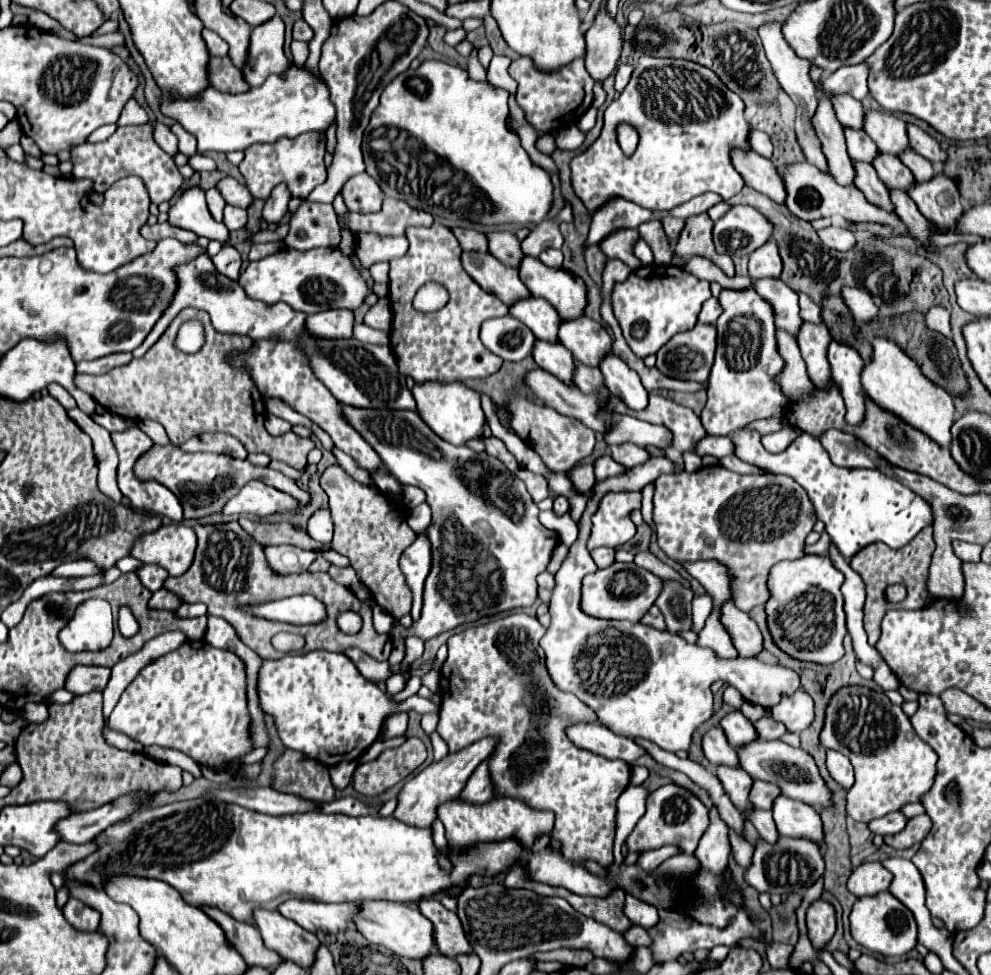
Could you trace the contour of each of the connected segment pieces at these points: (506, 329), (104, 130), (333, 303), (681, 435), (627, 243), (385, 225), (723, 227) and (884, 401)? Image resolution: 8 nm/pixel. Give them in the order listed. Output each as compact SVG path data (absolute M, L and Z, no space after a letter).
M513 316L489 318L481 326L481 342L503 360L523 360L531 354L535 336L533 332Z
M107 124L107 126L101 126L101 128L97 128L89 138L87 138L87 142L101 142L101 140L107 140L113 132L117 130L117 126L115 124Z
M283 248L273 256L267 256L259 262L251 262L247 270L241 274L239 284L243 286L249 298L275 304L285 302L297 312L317 314L323 310L357 310L361 304L374 305L378 297L369 290L361 272L355 268L349 256L345 256L339 248L313 248L313 250L291 250Z
M607 394L607 400L611 402L611 408L615 410L615 414L631 414L631 416L635 416L635 418L639 418L639 420L645 420L645 422L651 422L651 424L661 424L661 426L665 426L665 428L671 430L673 440L671 440L671 446L667 446L667 450L655 450L655 446L645 446L645 450L647 450L653 458L665 456L665 458L671 458L671 462L679 462L679 470L675 470L677 474L683 472L683 452L691 452L691 450L695 448L695 442L699 442L701 438L707 436L707 432L705 432L703 426L701 426L699 416L695 416L689 408L679 406L677 402L671 402L669 398L663 398L663 396L659 396L659 394L649 394L649 404L647 404L647 408L641 410L641 412L635 412L635 410L627 408L627 404L625 404L621 398L613 396L613 394Z
M617 230L611 236L607 236L599 246L601 246L601 250L609 258L619 258L627 266L631 266L633 270L637 270L641 266L641 262L631 252L633 250L633 244L637 242L637 238L639 238L637 230Z
M385 198L383 210L377 214L355 214L347 216L347 224L353 234L359 232L377 232L381 236L403 236L407 226L431 226L433 216L411 208L407 202Z
M733 206L713 226L713 242L719 254L745 256L771 238L771 222L751 206Z
M873 338L871 346L873 346L871 360L865 362L861 370L861 384L869 394L869 398L881 408L897 414L907 424L925 432L929 438L939 442L939 446L949 446L951 444L949 430L951 424L955 422L953 398L937 384L931 384L929 378L917 366L917 362L913 362L907 354L903 354L899 346L895 346L895 342L889 342L887 338Z

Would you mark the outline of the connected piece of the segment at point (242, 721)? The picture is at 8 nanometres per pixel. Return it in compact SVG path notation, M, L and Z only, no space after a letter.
M203 640L185 642L175 652L161 656L139 672L139 676L125 688L121 700L113 708L109 716L109 726L141 742L143 746L157 744L163 748L175 748L191 756L201 766L207 766L211 770L225 770L229 760L251 752L245 666L233 652L213 648Z

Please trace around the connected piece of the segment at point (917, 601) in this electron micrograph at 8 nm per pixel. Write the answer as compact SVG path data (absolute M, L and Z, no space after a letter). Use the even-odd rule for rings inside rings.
M929 525L923 528L907 546L903 546L899 550L883 546L883 542L875 542L875 544L865 546L861 552L857 552L853 556L851 568L861 574L861 578L865 580L865 586L867 586L867 598L865 598L865 606L863 606L863 614L865 614L863 624L865 624L865 632L869 636L871 646L875 646L879 640L881 618L889 608L917 610L917 608L923 608L935 600L935 596L929 594L929 590L927 590L927 570L931 566L931 554L933 552L935 552L935 540L933 540L933 528ZM891 584L905 584L909 596L897 604L887 602L885 588Z

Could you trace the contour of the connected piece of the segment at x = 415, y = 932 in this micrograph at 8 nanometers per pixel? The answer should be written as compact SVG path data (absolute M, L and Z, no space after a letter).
M363 900L359 904L359 912L353 916L353 922L357 930L371 942L385 946L397 956L405 958L425 958L427 954L435 952L435 940L433 940L433 924L427 922L425 916L413 906L399 904L399 902L387 902L387 900Z

